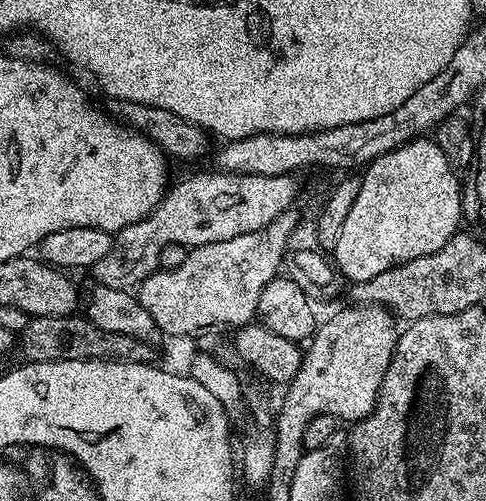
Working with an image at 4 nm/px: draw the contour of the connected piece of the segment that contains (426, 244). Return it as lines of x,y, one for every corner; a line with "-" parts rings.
432,138
411,140
363,169
358,198
354,198
354,206
350,206
350,215
342,225
334,253
334,263
345,281
369,280
394,266
434,254
434,250
442,250
462,224
462,180
456,177
456,172
457,169

